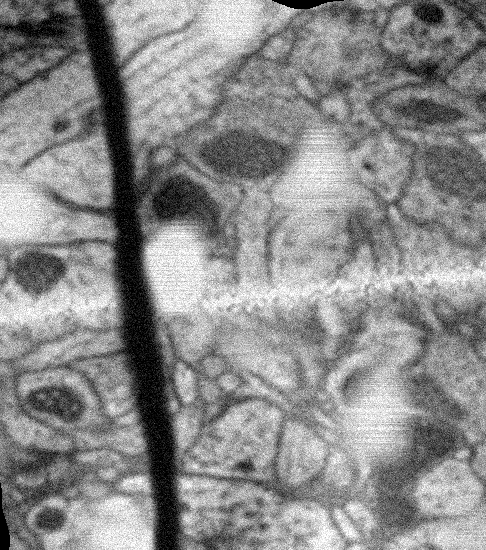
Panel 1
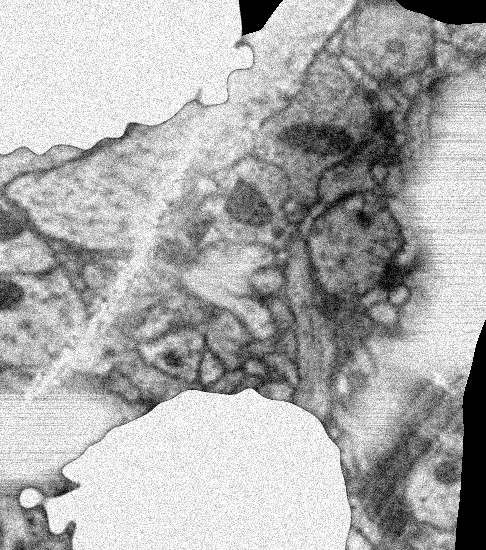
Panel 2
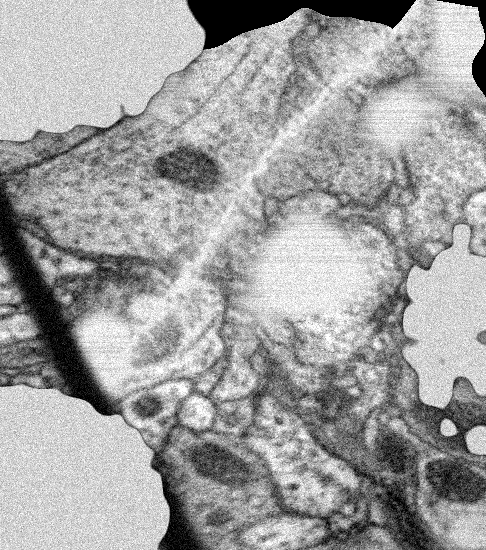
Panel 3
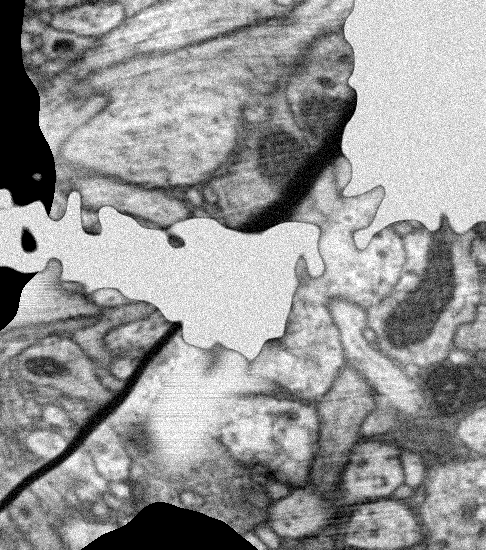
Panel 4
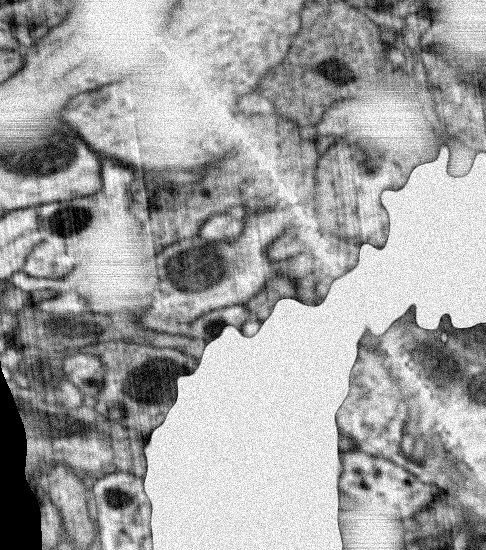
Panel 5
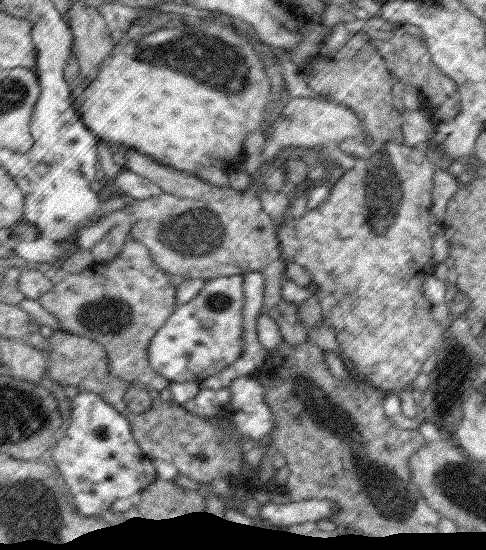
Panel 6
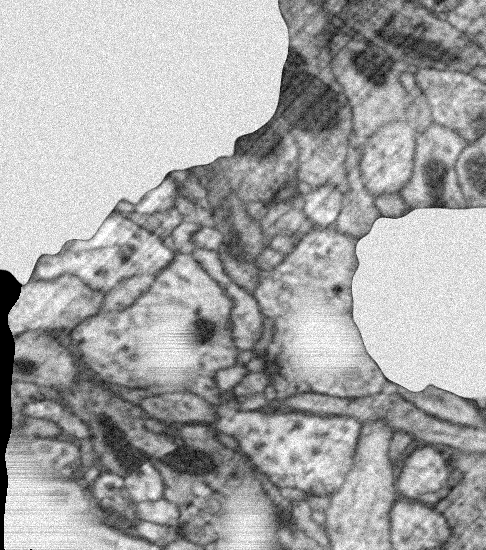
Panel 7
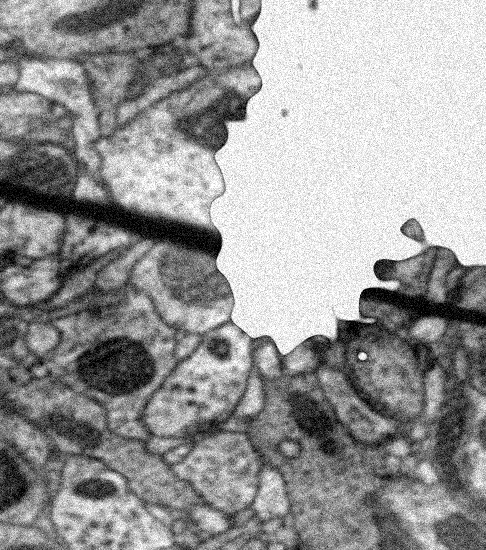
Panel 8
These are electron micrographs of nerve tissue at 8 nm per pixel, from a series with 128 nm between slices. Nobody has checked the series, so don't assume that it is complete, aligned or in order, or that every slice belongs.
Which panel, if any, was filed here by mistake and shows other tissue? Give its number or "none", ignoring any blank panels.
none

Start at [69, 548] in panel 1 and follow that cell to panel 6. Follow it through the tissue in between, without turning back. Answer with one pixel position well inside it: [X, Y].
[99, 460]

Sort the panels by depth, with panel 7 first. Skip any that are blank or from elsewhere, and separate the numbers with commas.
7, 4, 1, 2, 5, 3, 8, 6

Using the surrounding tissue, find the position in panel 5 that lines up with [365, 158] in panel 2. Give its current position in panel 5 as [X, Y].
[361, 86]

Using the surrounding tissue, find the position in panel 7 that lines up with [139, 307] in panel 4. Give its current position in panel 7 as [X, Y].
[134, 304]

